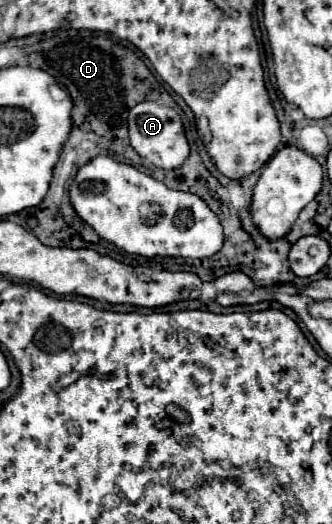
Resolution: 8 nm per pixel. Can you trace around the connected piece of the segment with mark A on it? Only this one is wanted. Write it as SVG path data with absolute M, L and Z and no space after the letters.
M145 101L135 105L129 111L129 137L133 149L147 161L151 161L155 167L161 169L179 169L183 161L189 157L189 143L183 131L181 117L175 109L167 105L159 105L155 101Z

